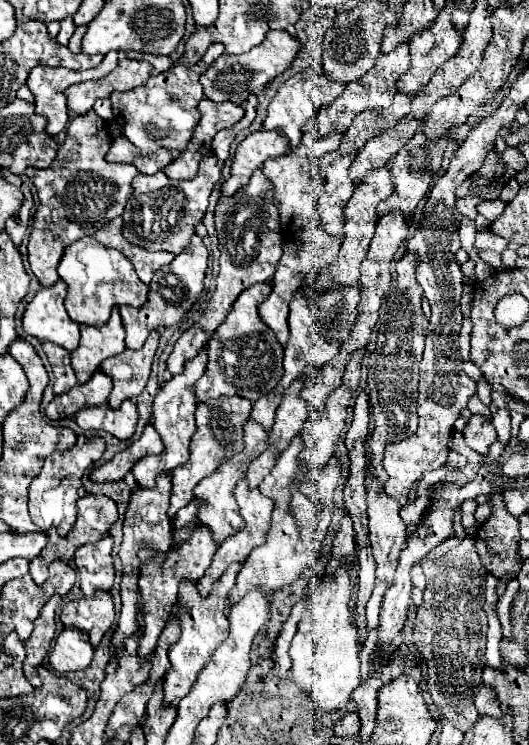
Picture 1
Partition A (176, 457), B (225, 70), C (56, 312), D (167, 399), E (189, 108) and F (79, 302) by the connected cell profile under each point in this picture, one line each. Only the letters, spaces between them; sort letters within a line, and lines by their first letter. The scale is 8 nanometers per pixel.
A D
B
C
E
F

